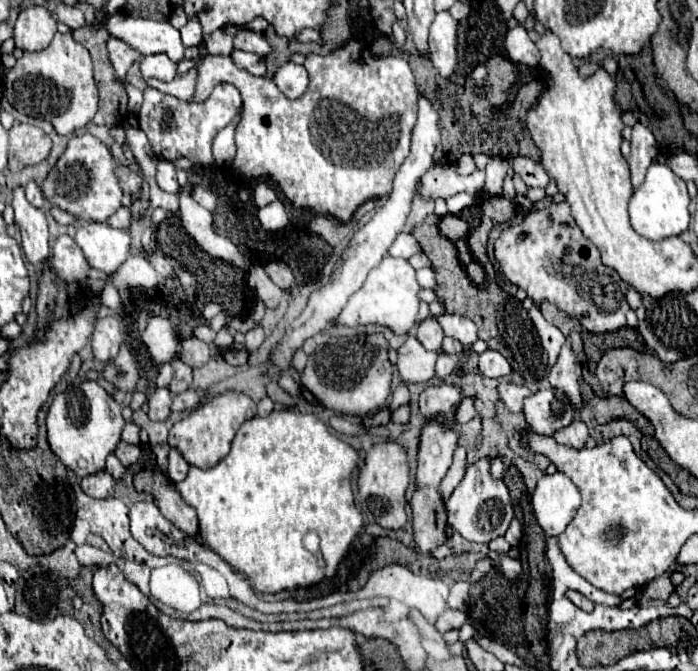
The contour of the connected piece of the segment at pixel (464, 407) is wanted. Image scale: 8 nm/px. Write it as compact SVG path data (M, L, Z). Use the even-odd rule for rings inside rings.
M463 399L463 403L461 403L461 407L457 409L457 413L455 413L455 421L459 421L459 423L469 423L469 417L475 417L475 409L473 409L473 399Z

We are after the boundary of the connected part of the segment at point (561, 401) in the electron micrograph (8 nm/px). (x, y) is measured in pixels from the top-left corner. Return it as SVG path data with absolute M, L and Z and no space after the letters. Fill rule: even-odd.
M553 387L539 389L525 399L525 419L533 433L555 435L573 421L573 407L563 391Z

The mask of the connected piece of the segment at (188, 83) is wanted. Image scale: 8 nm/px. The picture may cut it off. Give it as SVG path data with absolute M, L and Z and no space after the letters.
M191 71L187 75L181 75L179 79L163 83L163 87L159 87L159 91L167 93L167 95L173 95L181 101L189 101L193 97L193 87L195 87L195 75Z

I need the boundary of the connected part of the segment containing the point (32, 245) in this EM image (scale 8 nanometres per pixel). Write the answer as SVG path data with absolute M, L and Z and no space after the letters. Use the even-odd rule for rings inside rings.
M19 187L13 191L13 209L15 209L15 223L21 229L23 237L23 251L27 261L41 269L49 261L49 243L47 243L47 219L43 209L35 209L27 199L25 191Z

